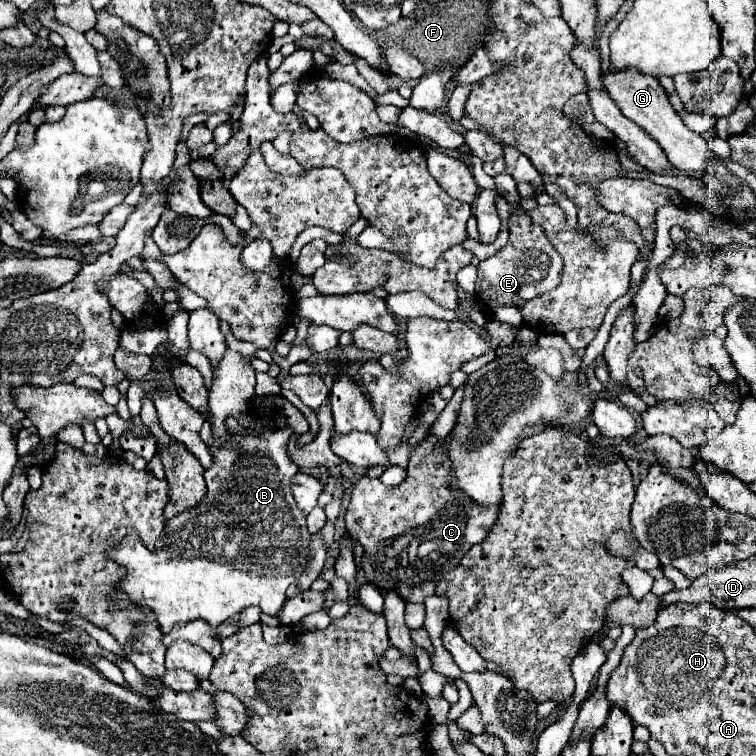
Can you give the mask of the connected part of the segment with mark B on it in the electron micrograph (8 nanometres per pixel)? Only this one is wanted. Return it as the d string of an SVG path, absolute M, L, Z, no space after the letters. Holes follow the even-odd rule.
M226 351L222 363L214 369L214 383L210 391L210 423L212 423L212 443L208 443L212 453L212 465L204 471L206 495L198 503L172 519L166 521L160 545L156 551L148 551L138 533L128 533L116 547L108 551L108 557L126 569L126 575L118 581L118 593L128 595L140 609L150 609L160 625L160 631L166 635L176 625L206 619L212 627L222 625L234 613L240 613L244 607L260 607L266 615L276 615L286 599L288 583L302 573L308 559L308 529L306 515L298 511L292 489L288 481L300 471L296 463L284 453L284 445L292 435L290 429L268 431L260 423L254 423L250 417L250 401L254 397L254 367L250 359L244 359L236 351ZM226 417L234 417L244 429L252 433L232 433L226 427ZM240 437L238 449L228 449L230 441Z

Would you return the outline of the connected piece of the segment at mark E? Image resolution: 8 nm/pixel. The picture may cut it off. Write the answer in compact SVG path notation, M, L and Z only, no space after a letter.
M522 207L512 209L510 217L510 237L508 243L492 257L484 259L478 265L478 279L476 279L476 297L482 305L482 313L490 319L492 309L498 305L512 305L520 307L526 301L550 291L560 283L562 271L562 257L554 251L554 245L546 239L542 227L534 225L528 217L528 211Z

